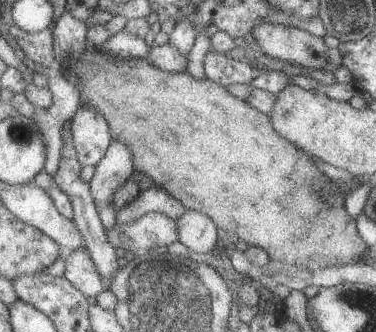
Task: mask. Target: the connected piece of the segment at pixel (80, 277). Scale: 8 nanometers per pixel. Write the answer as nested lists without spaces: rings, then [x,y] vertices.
[[[86,247],[75,251],[66,261],[66,272],[64,276],[87,297],[96,297],[105,292],[103,277],[97,271],[95,261],[91,259],[91,253]]]

